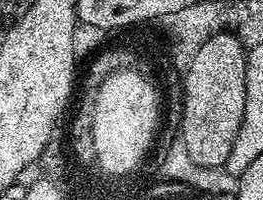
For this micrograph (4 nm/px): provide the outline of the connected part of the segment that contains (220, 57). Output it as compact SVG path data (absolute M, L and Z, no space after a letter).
M226 30L214 33L198 46L198 53L191 68L183 76L183 103L181 108L181 135L179 140L201 168L224 168L235 138L239 138L239 126L243 126L243 110L247 106L247 48L235 32Z

